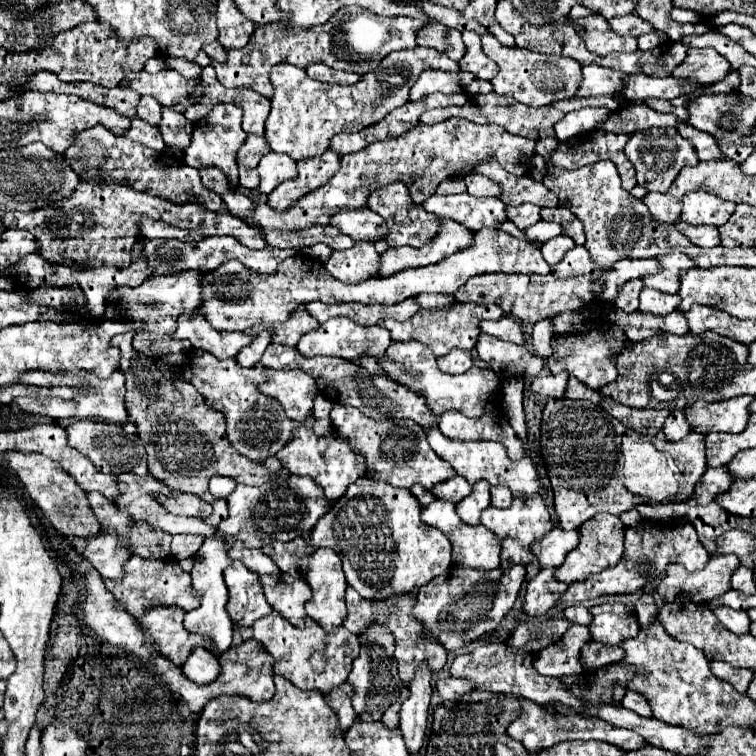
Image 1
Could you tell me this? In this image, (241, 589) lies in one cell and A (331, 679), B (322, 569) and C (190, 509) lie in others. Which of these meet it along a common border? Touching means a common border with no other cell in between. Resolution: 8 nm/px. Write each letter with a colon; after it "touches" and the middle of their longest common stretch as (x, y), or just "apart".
A: touches (261, 618)
B: apart
C: apart

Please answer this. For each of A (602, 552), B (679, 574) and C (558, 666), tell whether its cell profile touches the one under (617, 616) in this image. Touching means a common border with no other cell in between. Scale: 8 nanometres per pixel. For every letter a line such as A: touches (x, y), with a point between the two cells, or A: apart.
A: apart
B: apart
C: touches (589, 632)

